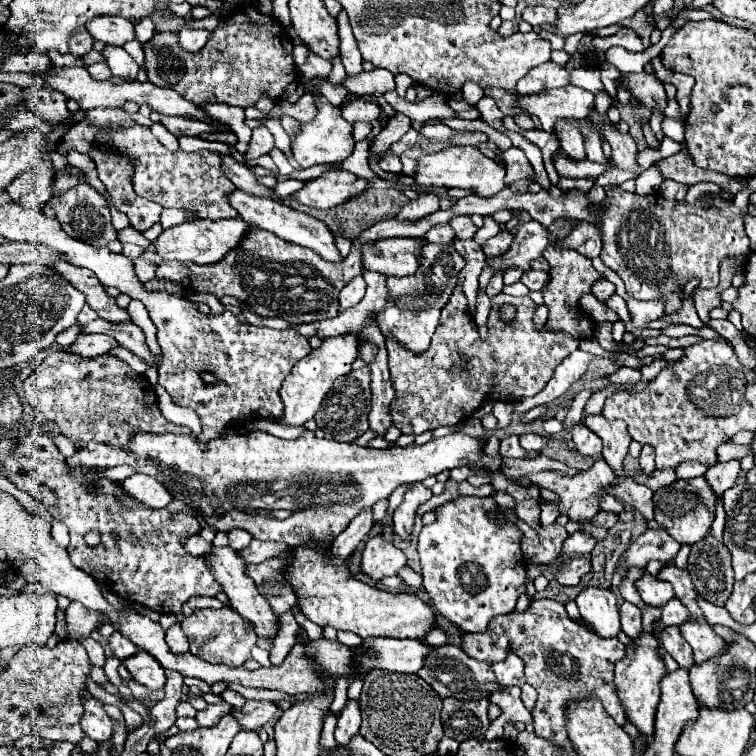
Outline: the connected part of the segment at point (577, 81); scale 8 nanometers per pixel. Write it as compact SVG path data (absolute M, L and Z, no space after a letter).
M579 65L577 69L571 71L571 83L573 85L579 85L587 91L603 91L603 83L601 83L601 77L599 77L599 71L593 69L593 67L587 67L587 65Z

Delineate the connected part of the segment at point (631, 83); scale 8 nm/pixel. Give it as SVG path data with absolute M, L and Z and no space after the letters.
M629 73L623 75L623 79L615 81L617 85L625 85L633 99L641 101L651 113L665 113L667 107L667 95L665 95L665 87L663 83L651 75L651 73Z

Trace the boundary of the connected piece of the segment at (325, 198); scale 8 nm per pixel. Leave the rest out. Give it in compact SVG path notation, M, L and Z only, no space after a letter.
M327 171L325 175L307 181L291 197L309 207L331 209L363 193L365 185L367 179L361 179L349 171Z

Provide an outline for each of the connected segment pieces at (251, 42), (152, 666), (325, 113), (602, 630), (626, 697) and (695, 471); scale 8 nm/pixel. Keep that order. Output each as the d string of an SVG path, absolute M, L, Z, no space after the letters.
M241 3L233 7L229 15L223 15L223 23L213 29L209 43L197 53L181 51L175 33L155 33L143 51L149 81L173 89L197 105L219 101L247 109L261 97L281 101L287 87L299 81L291 37L277 19L269 13L261 13L251 3Z
M147 651L135 653L133 657L125 659L123 665L131 673L131 677L135 681L139 681L141 685L145 685L147 689L151 689L151 691L165 689L165 671L163 671L161 663L157 663L153 659L153 655L149 655Z
M325 97L315 99L315 105L319 109L317 117L313 123L307 123L301 127L301 133L295 137L295 141L291 143L293 149L293 157L301 167L311 167L311 165L319 165L319 163L335 163L335 161L343 161L351 155L353 151L353 137L351 131L353 127L341 117L339 107L333 107Z
M585 587L577 595L577 607L581 619L601 637L615 637L621 631L617 597L611 589L603 587Z
M643 631L639 639L635 639L637 647L627 647L627 655L625 659L621 659L615 665L615 689L619 695L619 701L625 709L625 717L639 729L641 735L651 737L655 731L655 709L659 705L659 681L665 675L665 665L663 659L655 653L657 647L657 639L653 637L653 633Z
M689 461L689 463L679 463L679 465L675 467L677 479L693 479L693 477L701 477L701 475L705 475L707 469L709 469L707 465L703 465L703 463L693 463L693 461Z

